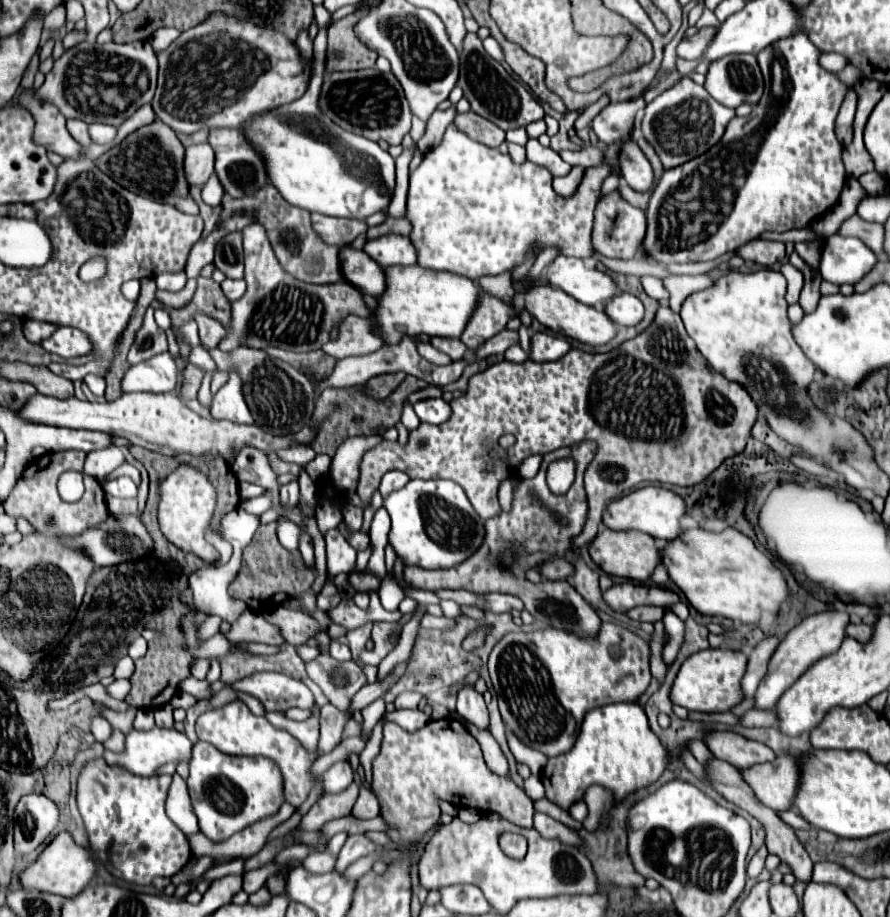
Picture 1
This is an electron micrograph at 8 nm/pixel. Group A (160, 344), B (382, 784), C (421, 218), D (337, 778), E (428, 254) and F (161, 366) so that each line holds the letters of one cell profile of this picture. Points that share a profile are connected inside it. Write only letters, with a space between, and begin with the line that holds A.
A
B
C E
D
F

